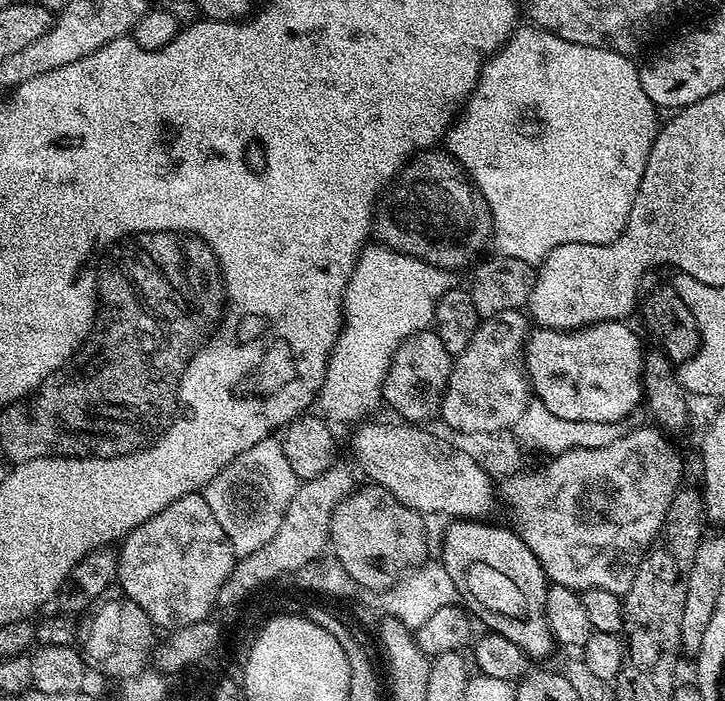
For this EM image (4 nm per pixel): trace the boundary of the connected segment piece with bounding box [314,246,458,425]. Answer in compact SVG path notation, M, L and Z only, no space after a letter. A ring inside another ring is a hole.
M383 246L365 247L352 267L348 284L344 288L342 301L342 323L336 345L328 353L328 371L320 392L314 401L315 415L333 425L344 424L347 420L363 421L376 407L381 407L384 395L384 379L390 370L392 356L396 348L402 346L406 338L415 332L427 332L436 319L436 301L450 289L457 287L453 273L446 268L422 262L413 256L394 252Z

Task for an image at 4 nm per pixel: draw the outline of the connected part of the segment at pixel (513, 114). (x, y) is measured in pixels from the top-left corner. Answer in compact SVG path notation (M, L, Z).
M517 27L512 35L485 59L471 96L446 133L446 148L463 164L464 171L468 173L472 183L480 189L484 201L488 203L488 210L492 214L493 231L490 240L493 245L496 243L495 251L501 256L539 262L546 254L550 254L550 250L570 242L608 244L611 240L620 239L630 218L630 206L634 206L634 198L642 182L648 155L656 140L658 109L650 102L650 98L646 98L646 90L642 90L639 67L629 57L601 48L578 46L578 42L566 42L542 28L527 27Z

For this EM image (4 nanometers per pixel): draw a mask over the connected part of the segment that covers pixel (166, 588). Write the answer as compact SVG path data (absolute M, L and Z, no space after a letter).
M200 494L178 498L154 518L142 522L124 537L118 555L119 591L138 602L153 625L161 624L167 630L209 619L208 611L217 607L218 590L222 590L238 559L222 526L218 526L218 518Z

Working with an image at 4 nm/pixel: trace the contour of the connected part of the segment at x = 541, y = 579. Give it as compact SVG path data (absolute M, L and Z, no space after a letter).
M468 518L449 523L452 525L444 536L444 569L454 578L456 595L465 600L467 611L473 617L480 616L487 631L510 638L514 646L527 654L529 661L536 662L554 649L552 631L544 617L549 590L544 569L515 531L491 528L484 523L488 522L473 522Z

